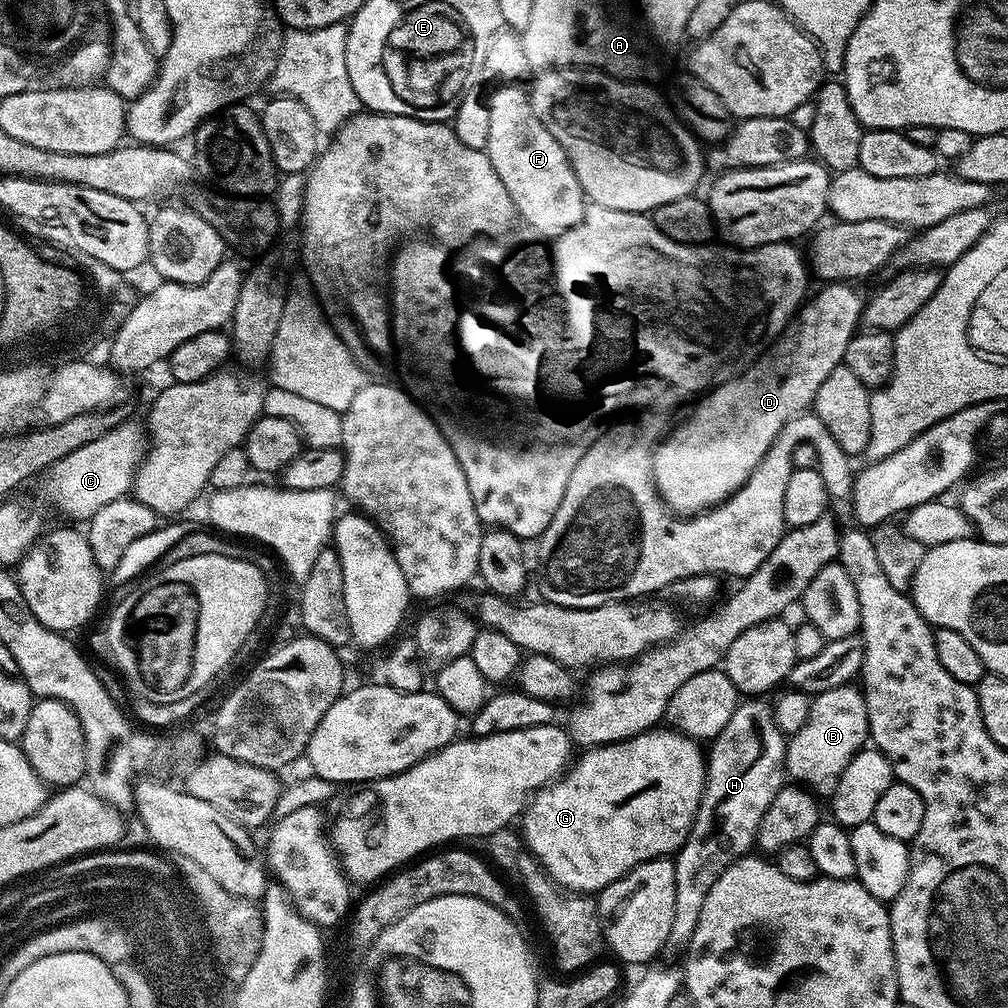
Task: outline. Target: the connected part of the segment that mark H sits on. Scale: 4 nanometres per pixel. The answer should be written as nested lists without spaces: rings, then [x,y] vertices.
[[[748,698],[743,702],[737,703],[734,714],[730,718],[730,722],[726,722],[726,726],[722,726],[722,734],[718,734],[715,740],[711,741],[710,747],[706,752],[706,767],[708,769],[708,779],[704,781],[704,793],[700,799],[698,806],[698,814],[692,823],[690,834],[686,838],[686,842],[681,846],[680,851],[675,853],[674,863],[676,870],[674,872],[674,926],[670,926],[670,934],[664,943],[664,952],[667,955],[676,956],[687,949],[689,942],[694,938],[694,930],[698,926],[698,917],[702,915],[702,905],[706,902],[706,894],[710,894],[710,886],[714,886],[714,882],[718,882],[721,874],[741,856],[747,856],[753,851],[754,845],[757,843],[760,835],[760,823],[766,814],[766,810],[770,810],[770,802],[774,802],[774,798],[778,794],[778,790],[785,787],[786,773],[784,771],[784,749],[786,747],[786,734],[780,727],[776,725],[774,708],[771,703],[767,704],[764,698]]]

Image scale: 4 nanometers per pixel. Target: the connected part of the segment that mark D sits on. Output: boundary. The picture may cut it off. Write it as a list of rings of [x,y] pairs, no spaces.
[[[828,282],[821,288],[824,289],[799,309],[795,319],[775,337],[774,343],[759,359],[747,365],[739,374],[733,374],[707,389],[697,399],[701,400],[689,410],[688,420],[682,421],[680,425],[677,423],[663,441],[657,444],[656,453],[652,455],[654,482],[665,506],[676,515],[685,518],[699,516],[701,512],[735,495],[766,458],[781,430],[795,416],[805,415],[815,405],[822,382],[830,378],[835,368],[844,364],[846,346],[850,346],[862,324],[866,296],[856,289],[859,287],[848,282]]]

